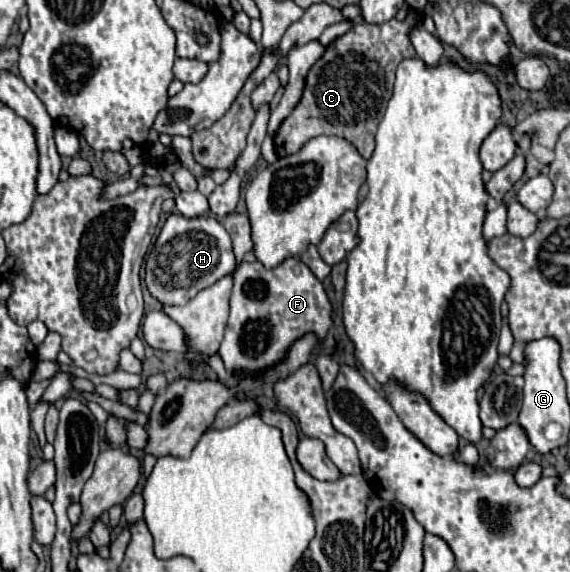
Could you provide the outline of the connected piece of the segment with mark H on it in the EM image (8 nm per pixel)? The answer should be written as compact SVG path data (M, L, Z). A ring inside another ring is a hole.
M169 214L145 268L145 282L155 300L161 304L181 306L195 298L201 290L213 286L235 268L233 246L227 230L211 216L187 218Z

